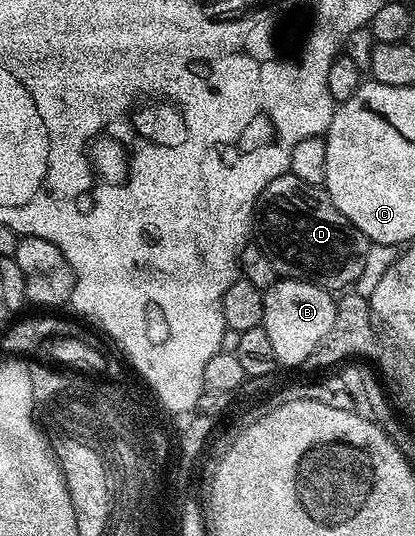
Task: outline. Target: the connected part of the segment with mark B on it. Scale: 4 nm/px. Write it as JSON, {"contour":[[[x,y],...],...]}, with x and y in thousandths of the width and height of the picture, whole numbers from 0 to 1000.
{"contour":[[[665,519],[658,534],[634,547],[639,591],[631,610],[648,621],[665,679],[720,685],[776,640],[798,629],[802,599],[812,591],[812,558],[800,545],[723,521]]]}

